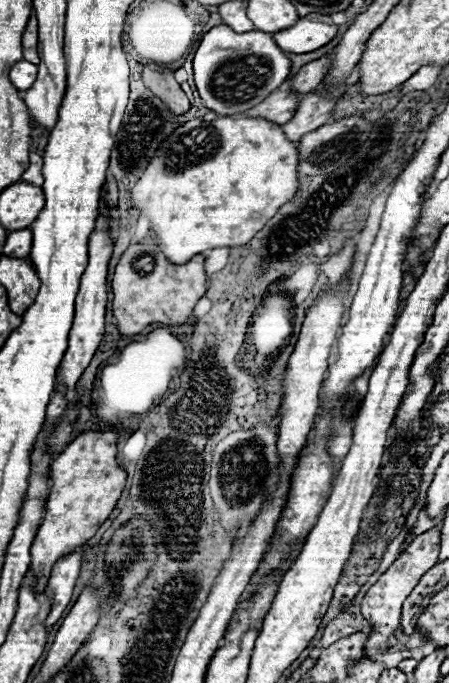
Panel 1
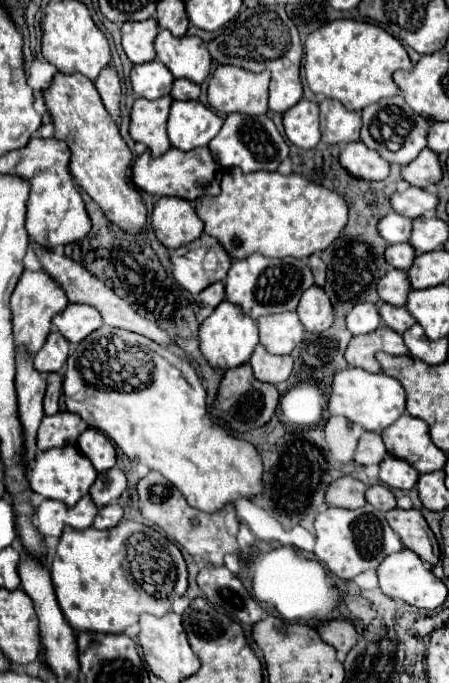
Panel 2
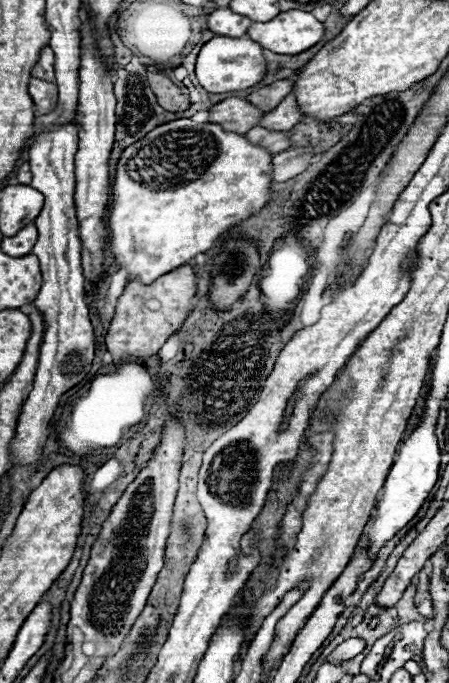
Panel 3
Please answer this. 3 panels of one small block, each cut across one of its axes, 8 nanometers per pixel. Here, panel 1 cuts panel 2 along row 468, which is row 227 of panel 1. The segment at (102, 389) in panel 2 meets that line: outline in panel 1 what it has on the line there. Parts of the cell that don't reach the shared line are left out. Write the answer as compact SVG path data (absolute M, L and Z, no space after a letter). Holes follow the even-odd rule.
M244 116L244 118L218 118L216 122L190 120L182 126L178 126L172 132L172 136L166 142L162 142L162 146L158 148L158 152L150 160L148 168L144 170L144 176L132 188L132 202L138 210L144 210L148 214L150 228L158 234L158 240L164 248L166 258L172 264L182 264L182 262L188 262L192 256L202 254L202 252L212 250L212 248L220 248L220 246L232 248L232 246L242 246L242 244L250 242L256 236L256 232L260 232L264 228L264 224L270 220L270 216L274 216L280 206L284 206L288 200L292 200L296 192L298 192L298 142L290 142L279 126L273 125L272 127L272 122L266 118Z

